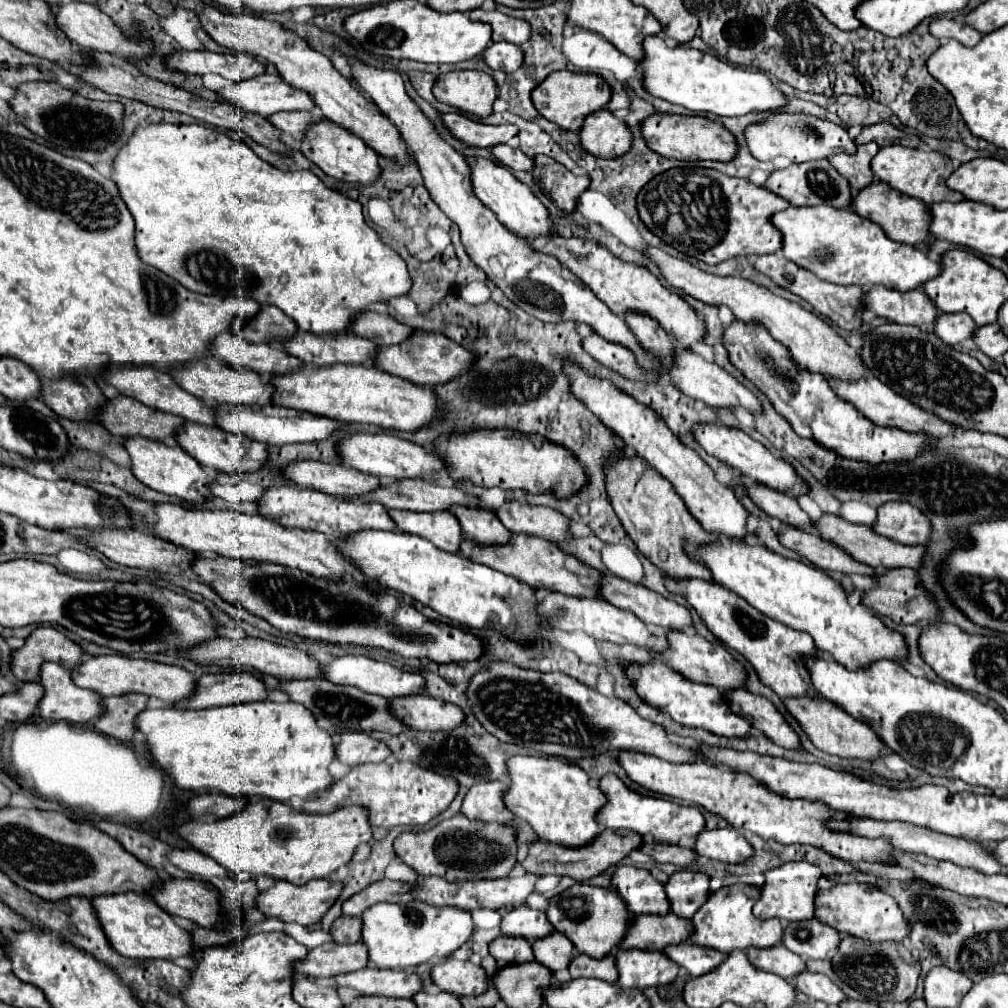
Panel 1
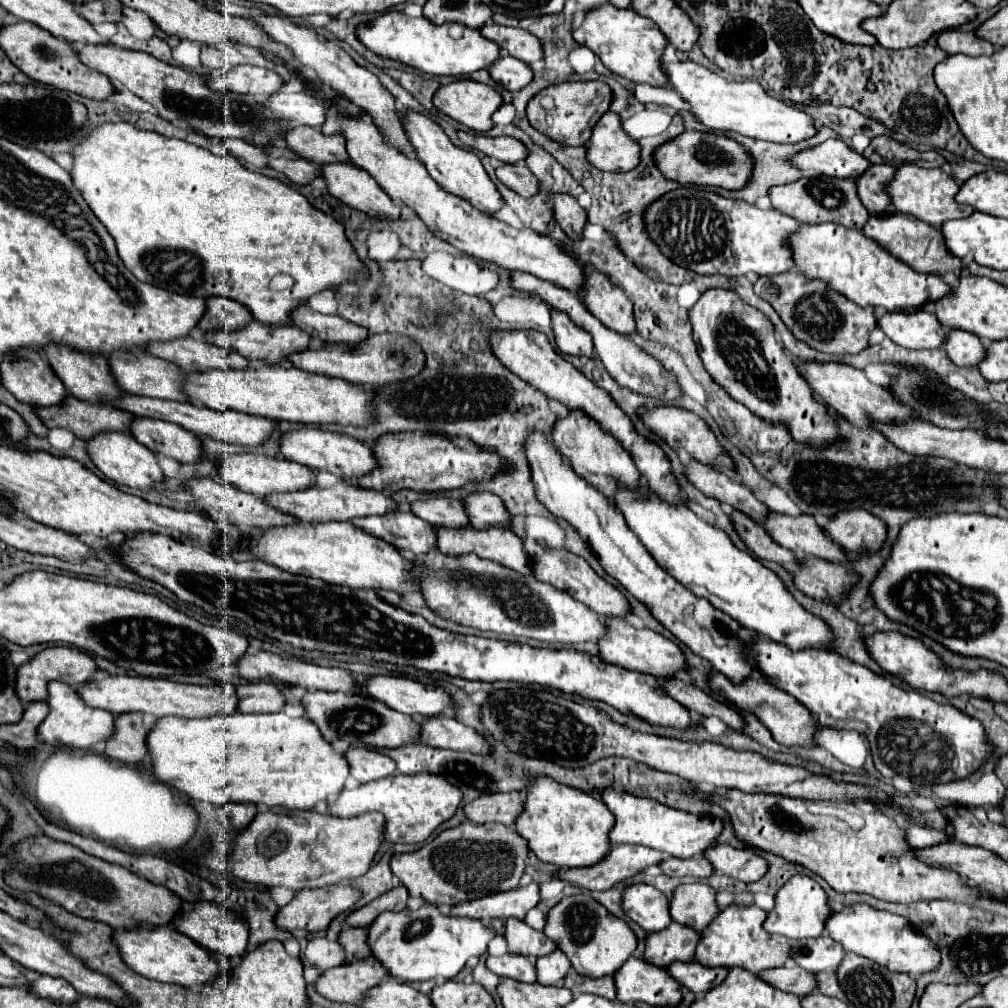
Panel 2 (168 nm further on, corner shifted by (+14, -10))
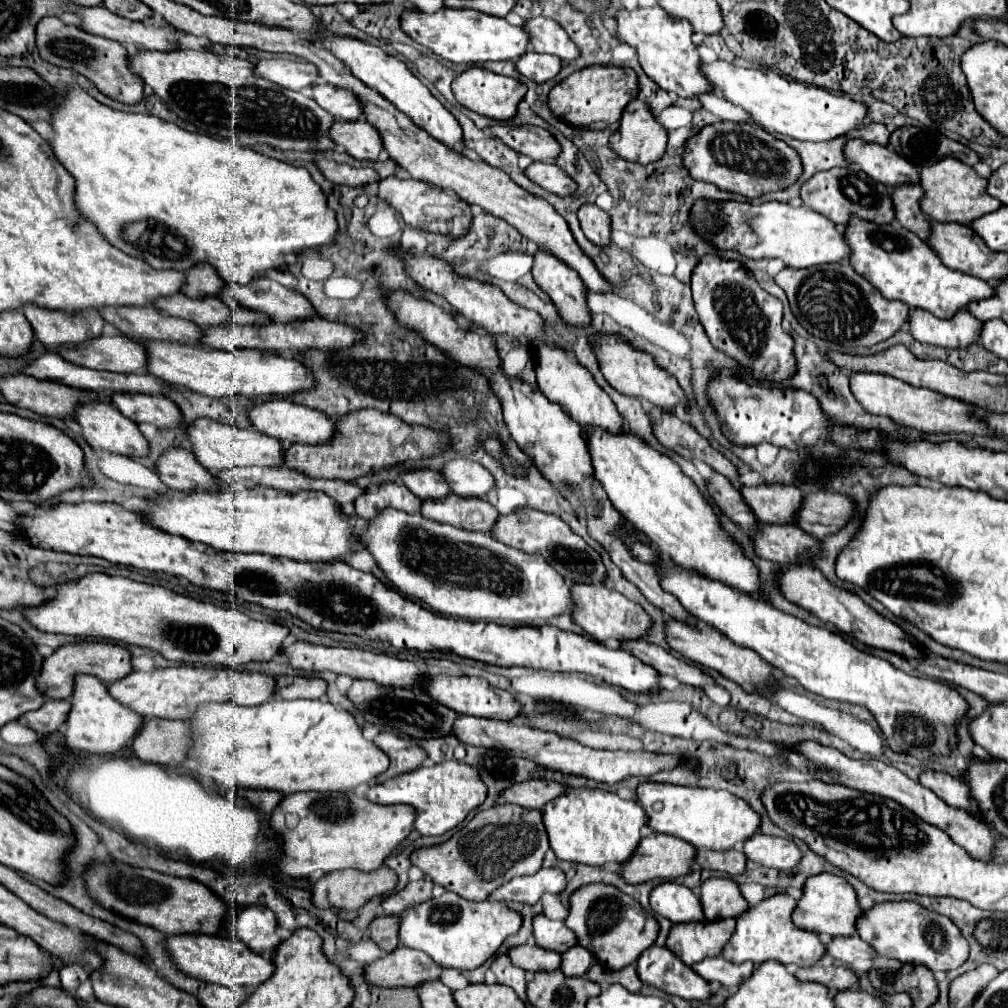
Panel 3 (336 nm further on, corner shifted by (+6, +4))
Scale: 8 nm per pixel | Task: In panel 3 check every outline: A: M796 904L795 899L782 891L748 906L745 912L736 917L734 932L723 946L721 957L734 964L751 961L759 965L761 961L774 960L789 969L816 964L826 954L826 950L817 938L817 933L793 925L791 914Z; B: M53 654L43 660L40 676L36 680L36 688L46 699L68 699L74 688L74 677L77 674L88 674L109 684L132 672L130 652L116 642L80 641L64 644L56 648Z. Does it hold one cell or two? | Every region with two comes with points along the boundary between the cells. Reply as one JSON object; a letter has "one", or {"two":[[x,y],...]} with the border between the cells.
{"A":"one","B":"one"}

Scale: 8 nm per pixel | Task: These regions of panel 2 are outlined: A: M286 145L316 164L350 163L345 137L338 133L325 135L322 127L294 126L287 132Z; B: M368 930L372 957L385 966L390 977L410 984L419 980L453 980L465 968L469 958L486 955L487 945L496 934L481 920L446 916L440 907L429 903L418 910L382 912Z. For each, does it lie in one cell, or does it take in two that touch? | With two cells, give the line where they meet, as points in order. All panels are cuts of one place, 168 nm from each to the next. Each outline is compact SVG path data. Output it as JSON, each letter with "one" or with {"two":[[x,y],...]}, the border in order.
{"A":"one","B":"one"}

